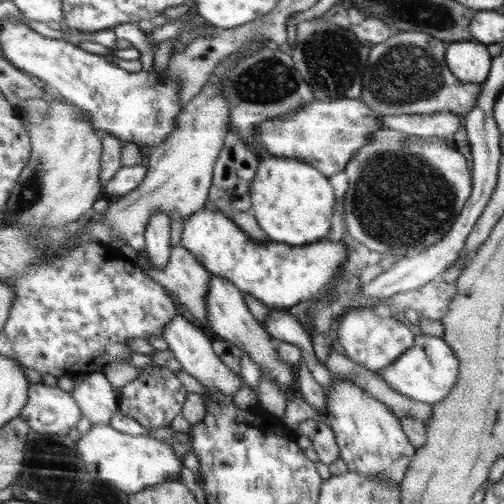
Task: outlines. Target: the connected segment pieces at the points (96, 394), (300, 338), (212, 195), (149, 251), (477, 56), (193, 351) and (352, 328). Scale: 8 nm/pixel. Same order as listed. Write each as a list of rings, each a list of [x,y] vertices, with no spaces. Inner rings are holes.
[[[101,372],[86,375],[69,393],[92,424],[110,424],[112,415],[120,408],[119,394]]]
[[[270,310],[261,324],[276,342],[286,341],[300,346],[302,359],[311,370],[314,380],[317,380],[324,390],[329,389],[333,373],[318,362],[311,341],[313,334],[308,333],[288,311]]]
[[[229,132],[224,139],[223,147],[220,149],[213,168],[212,185],[208,190],[208,201],[212,202],[221,213],[227,216],[251,210],[252,199],[250,199],[250,184],[256,178],[256,169],[260,164],[261,157],[246,148],[244,140],[236,133]]]
[[[164,211],[152,213],[146,229],[146,254],[152,268],[162,270],[169,261],[170,254],[170,217]]]
[[[473,41],[449,43],[445,52],[449,71],[465,83],[484,83],[488,78],[491,60],[487,45]]]
[[[179,314],[171,323],[165,324],[162,338],[168,343],[172,354],[180,361],[181,368],[194,376],[198,382],[210,390],[232,397],[244,385],[240,376],[236,376],[213,351],[213,335],[204,331],[184,314]]]
[[[368,308],[351,309],[339,322],[337,342],[344,347],[348,359],[369,371],[382,371],[392,364],[403,352],[414,344],[415,335],[408,327],[408,322],[401,318],[380,318]]]

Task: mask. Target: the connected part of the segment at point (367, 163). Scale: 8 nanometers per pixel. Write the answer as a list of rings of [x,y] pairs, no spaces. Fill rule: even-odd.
[[[378,129],[370,140],[356,151],[345,167],[348,178],[343,197],[345,229],[358,243],[371,251],[386,254],[400,254],[406,257],[426,251],[440,242],[454,226],[472,191],[471,169],[468,160],[439,136],[422,137],[414,134],[400,134],[398,130]]]

